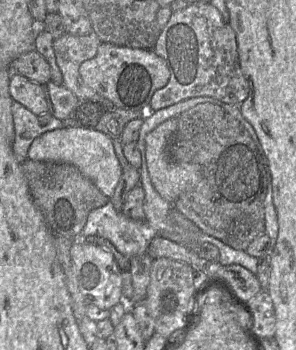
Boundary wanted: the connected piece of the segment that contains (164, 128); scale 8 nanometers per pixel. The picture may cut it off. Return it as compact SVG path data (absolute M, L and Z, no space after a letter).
M176 117L167 119L149 132L145 139L146 162L151 182L161 197L171 203L182 193L194 189L202 179L198 164L175 163L169 158L169 138L177 126Z

